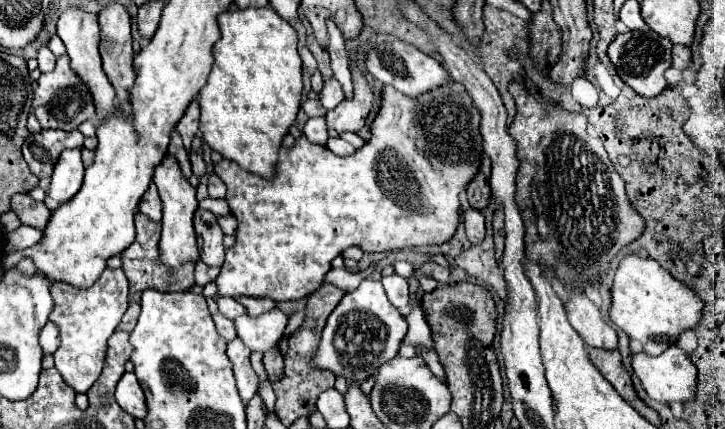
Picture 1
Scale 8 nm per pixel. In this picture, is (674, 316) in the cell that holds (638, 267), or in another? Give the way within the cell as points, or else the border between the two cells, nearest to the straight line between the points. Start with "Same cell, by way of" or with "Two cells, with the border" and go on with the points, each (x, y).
Same cell, by way of (665, 298)

